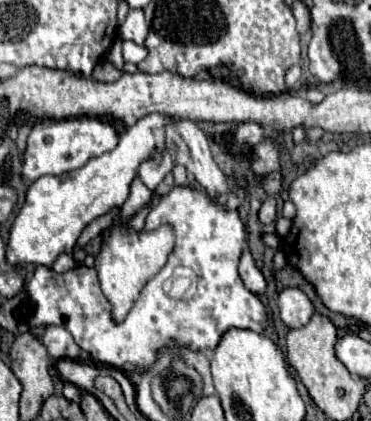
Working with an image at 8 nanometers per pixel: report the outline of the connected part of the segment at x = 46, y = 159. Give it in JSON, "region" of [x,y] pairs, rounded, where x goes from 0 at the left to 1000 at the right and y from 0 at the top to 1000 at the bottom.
{"region":[[[194,278],[194,283],[113,283],[86,297],[75,321],[54,420],[70,439],[92,435],[102,420],[151,416],[216,401],[237,378],[302,359],[318,344],[318,316],[307,297],[264,278]]]}

